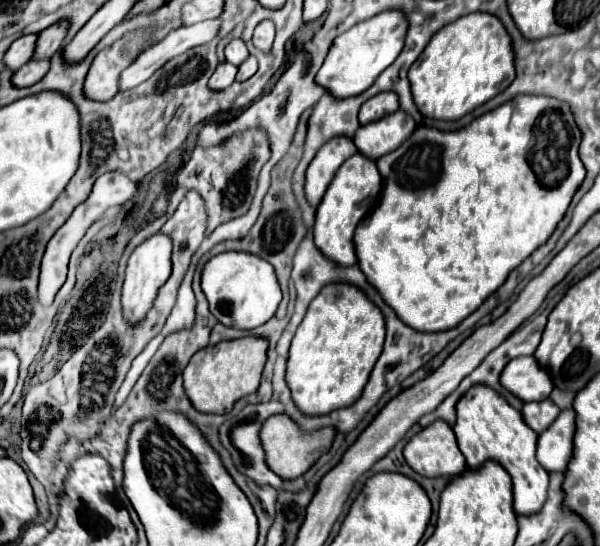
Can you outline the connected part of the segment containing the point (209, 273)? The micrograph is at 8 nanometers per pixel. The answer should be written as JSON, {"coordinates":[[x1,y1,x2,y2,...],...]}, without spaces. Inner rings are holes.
{"coordinates":[[224,252,214,256,202,272,202,290,210,302,210,312,224,326,252,330,268,322,282,300,274,268,248,252]]}

